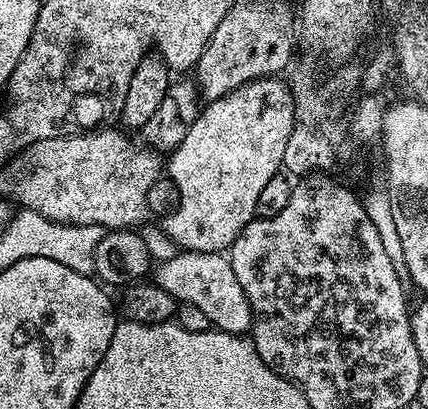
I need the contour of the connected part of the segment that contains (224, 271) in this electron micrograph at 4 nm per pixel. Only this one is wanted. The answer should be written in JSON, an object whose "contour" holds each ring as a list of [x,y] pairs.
{"contour":[[[178,251],[153,270],[153,280],[178,303],[197,304],[201,312],[209,317],[212,327],[238,336],[248,333],[254,325],[254,314],[244,289],[233,273],[230,259],[224,253],[197,253]]]}

